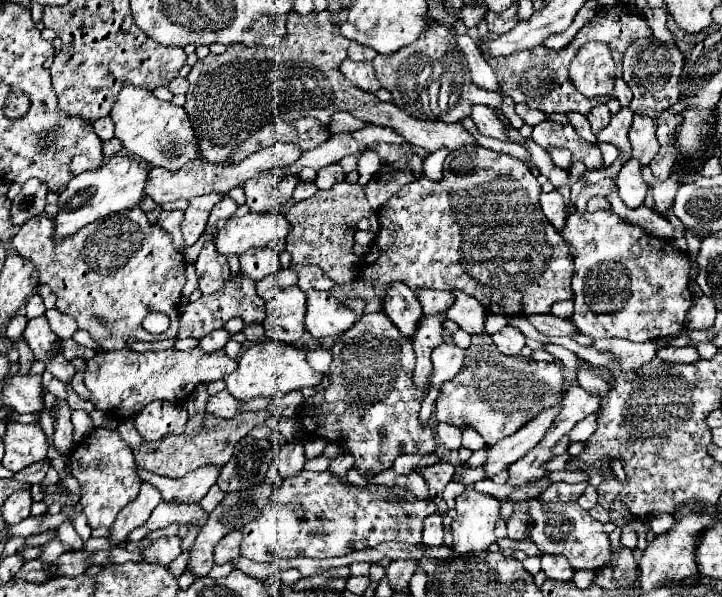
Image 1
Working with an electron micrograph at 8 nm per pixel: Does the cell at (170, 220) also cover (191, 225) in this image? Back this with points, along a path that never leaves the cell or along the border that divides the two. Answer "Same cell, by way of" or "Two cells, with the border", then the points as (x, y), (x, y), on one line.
Two cells, with the border (184, 211), (183, 221), (181, 221), (180, 224), (180, 234), (182, 234), (182, 240), (184, 240), (184, 244), (186, 246)

